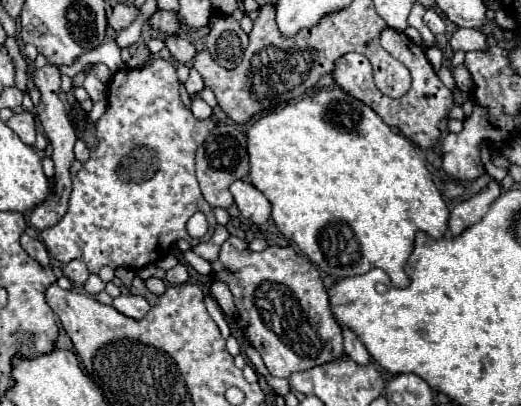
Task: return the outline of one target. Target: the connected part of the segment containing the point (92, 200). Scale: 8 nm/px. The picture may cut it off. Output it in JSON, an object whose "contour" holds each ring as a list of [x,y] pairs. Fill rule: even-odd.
{"contour":[[[157,59],[151,67],[143,69],[121,69],[109,81],[109,109],[97,121],[99,145],[91,151],[91,159],[83,163],[81,171],[73,177],[73,193],[69,199],[67,213],[53,225],[41,231],[41,239],[47,251],[61,263],[73,259],[83,261],[91,273],[99,273],[103,265],[113,269],[131,267],[141,269],[145,265],[161,261],[171,245],[179,239],[187,239],[191,245],[209,241],[217,227],[211,205],[203,199],[197,177],[195,177],[195,151],[215,127],[213,119],[195,119],[179,99],[179,79],[175,65],[169,59]],[[193,213],[205,213],[209,231],[203,239],[193,239],[185,231],[185,223]]]}

